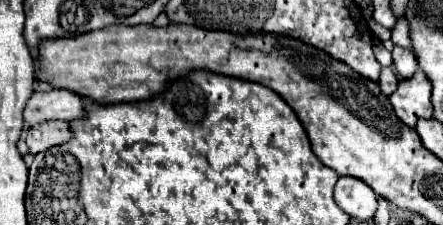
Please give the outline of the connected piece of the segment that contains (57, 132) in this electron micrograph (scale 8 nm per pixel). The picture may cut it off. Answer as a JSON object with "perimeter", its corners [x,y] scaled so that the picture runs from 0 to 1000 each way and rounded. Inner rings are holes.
{"perimeter":[[[104,538],[104,547],[77,556],[63,582],[59,644],[63,644],[63,680],[81,689],[90,671],[104,671],[117,644],[149,636],[153,618],[158,618],[158,573],[149,538]]]}

